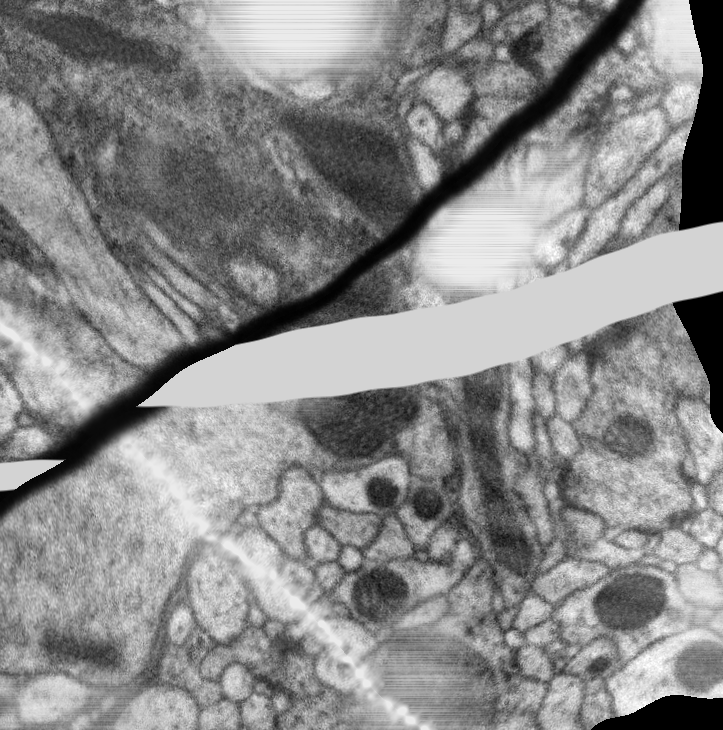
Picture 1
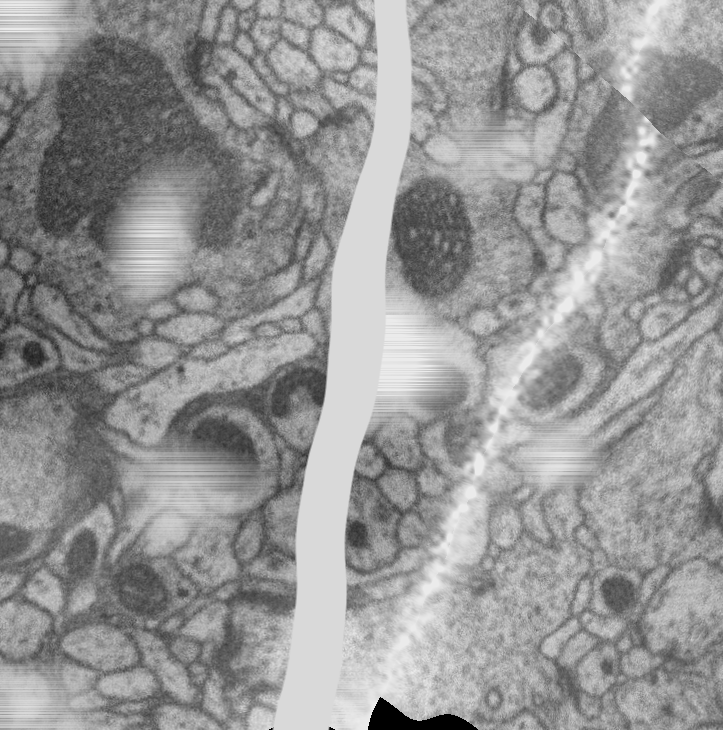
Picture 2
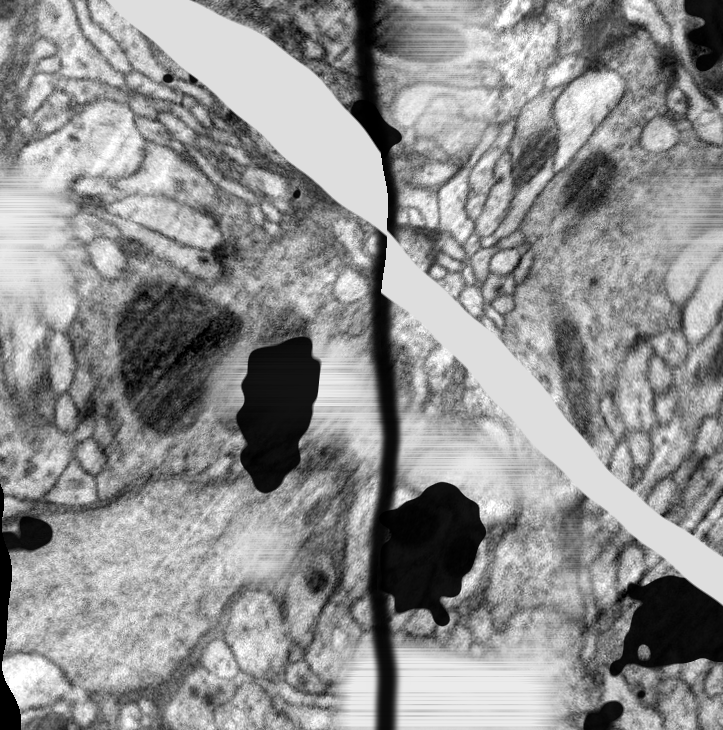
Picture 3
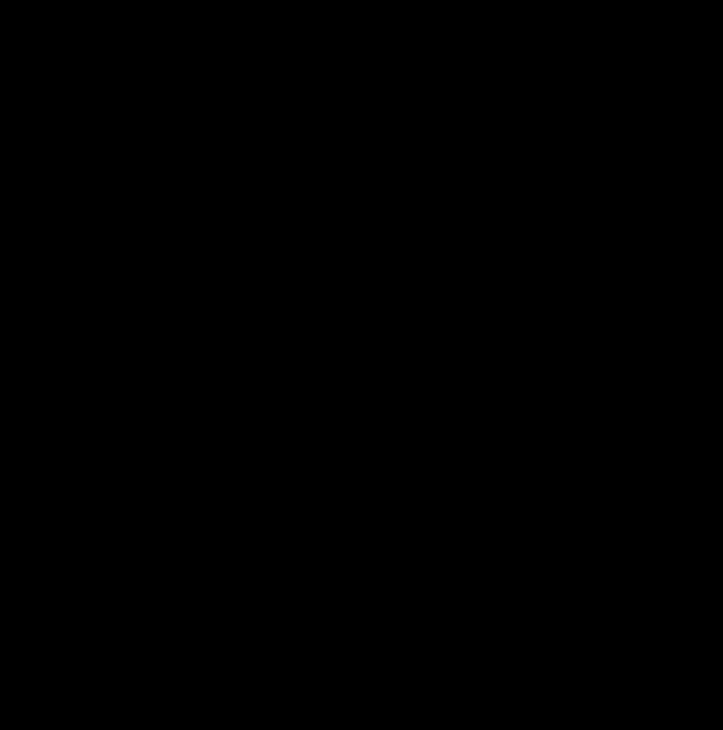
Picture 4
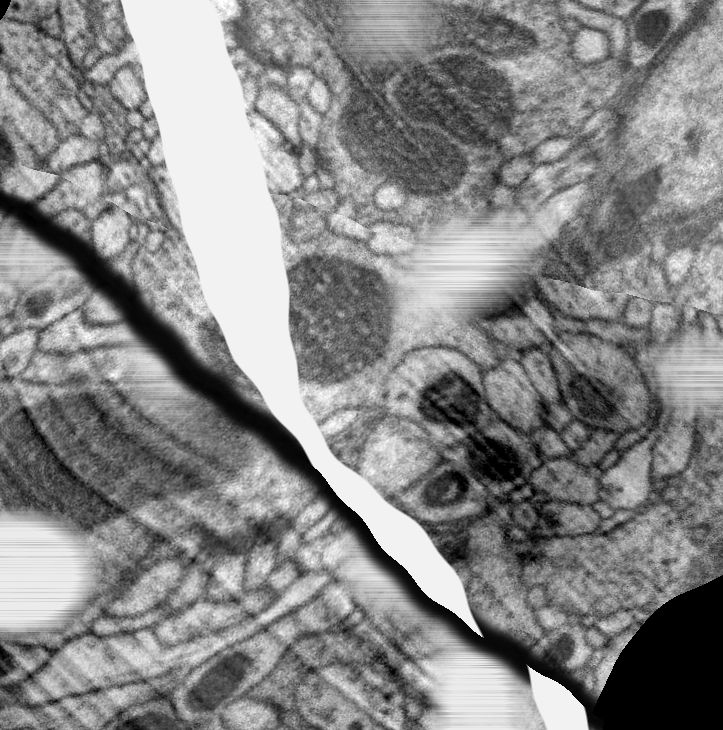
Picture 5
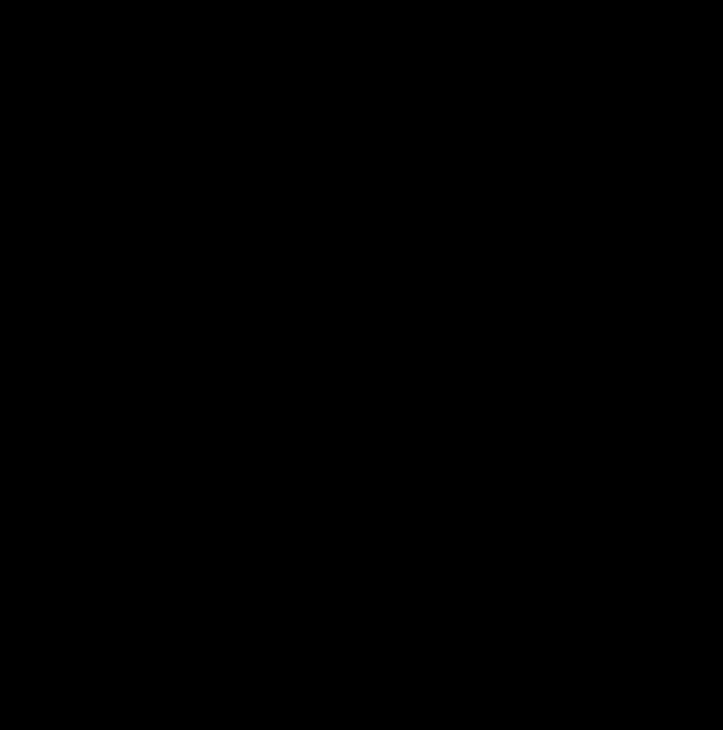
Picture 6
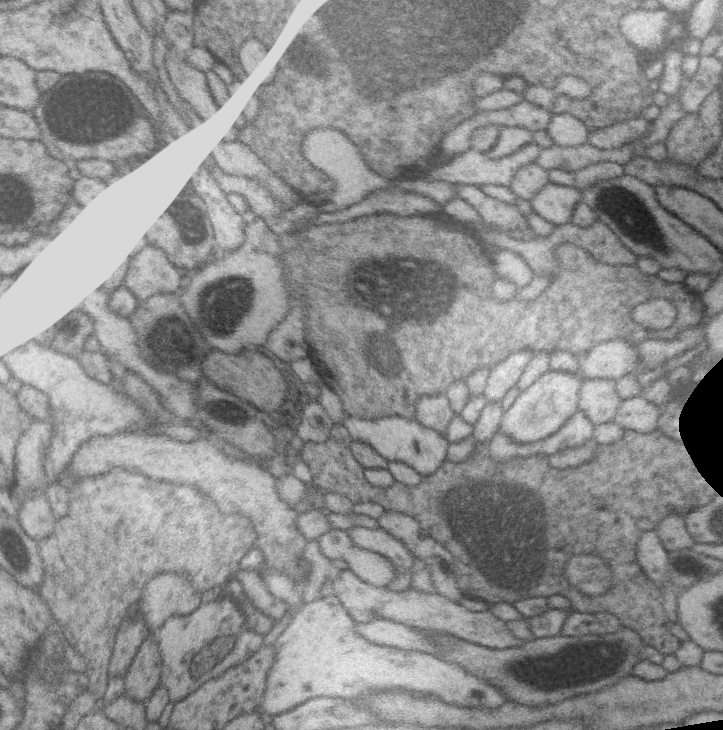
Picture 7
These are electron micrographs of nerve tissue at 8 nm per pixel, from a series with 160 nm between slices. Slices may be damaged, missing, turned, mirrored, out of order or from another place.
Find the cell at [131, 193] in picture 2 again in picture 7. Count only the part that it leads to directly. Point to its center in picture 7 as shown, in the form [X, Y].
[369, 30]

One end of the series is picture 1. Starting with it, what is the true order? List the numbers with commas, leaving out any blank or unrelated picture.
1, 3, 5, 2, 7

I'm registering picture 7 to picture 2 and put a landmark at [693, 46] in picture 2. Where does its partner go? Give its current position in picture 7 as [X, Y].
[556, 563]

